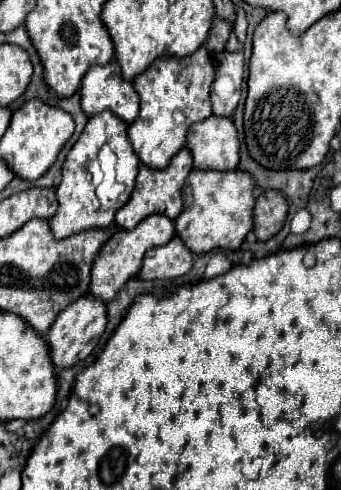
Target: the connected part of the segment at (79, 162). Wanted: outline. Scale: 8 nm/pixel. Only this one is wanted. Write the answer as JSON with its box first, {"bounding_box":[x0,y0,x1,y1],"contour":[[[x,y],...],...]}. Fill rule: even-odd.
{"bounding_box":[51,111,139,239],"contour":[[[109,111],[89,117],[79,141],[71,147],[63,163],[63,179],[57,187],[59,209],[51,217],[55,239],[65,239],[91,227],[109,227],[117,209],[129,201],[137,171],[139,157],[127,139],[125,121]]]}

